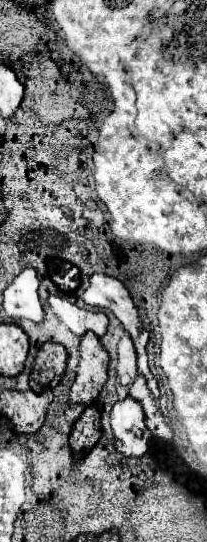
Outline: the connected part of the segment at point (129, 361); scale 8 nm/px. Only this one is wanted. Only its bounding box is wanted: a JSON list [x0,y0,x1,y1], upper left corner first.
[117,335,137,387]

